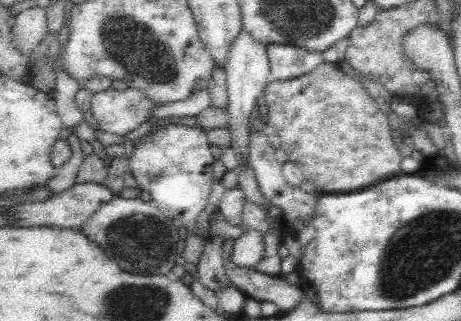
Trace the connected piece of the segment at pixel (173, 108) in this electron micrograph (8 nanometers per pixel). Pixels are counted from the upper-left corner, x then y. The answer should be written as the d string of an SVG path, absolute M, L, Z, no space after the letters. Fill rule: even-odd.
M208 89L198 90L192 93L188 99L170 102L154 107L148 115L148 121L162 119L164 117L193 117L202 113L211 106Z

